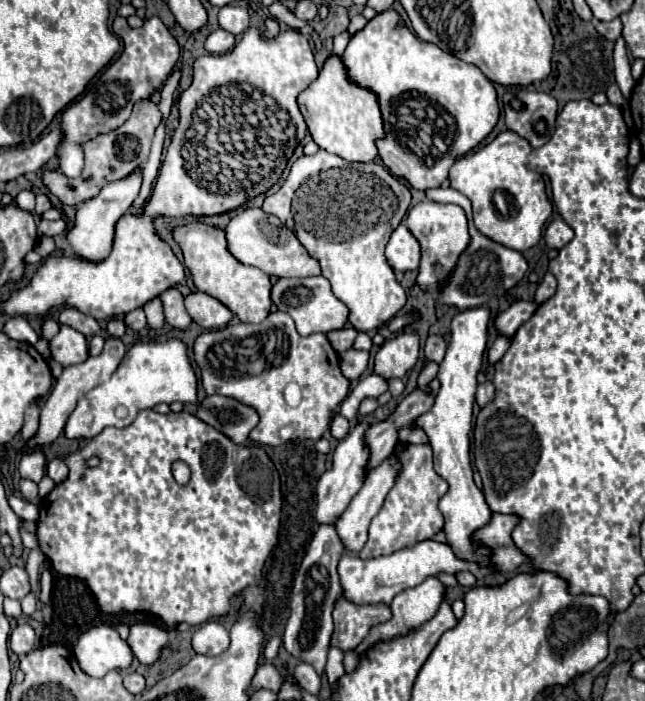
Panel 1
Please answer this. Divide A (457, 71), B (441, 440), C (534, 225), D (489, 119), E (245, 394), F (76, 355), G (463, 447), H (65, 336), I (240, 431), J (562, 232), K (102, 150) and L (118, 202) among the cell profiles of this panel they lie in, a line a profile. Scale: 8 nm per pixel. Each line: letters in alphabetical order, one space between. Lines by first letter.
A D
B G
C
E
F H
I
J
K
L

